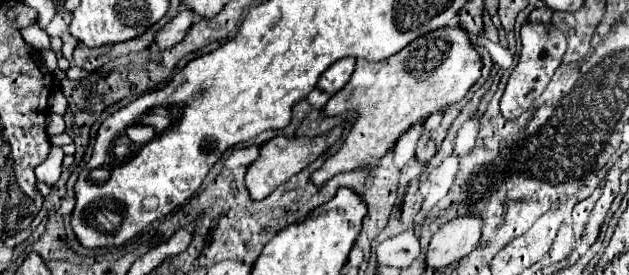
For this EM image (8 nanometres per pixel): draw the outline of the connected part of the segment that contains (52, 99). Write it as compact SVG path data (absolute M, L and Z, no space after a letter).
M55 88L51 92L51 96L49 96L49 108L51 108L51 112L55 112L59 116L65 116L65 112L67 112L67 100L65 100L65 96L63 96L63 92L59 88Z

